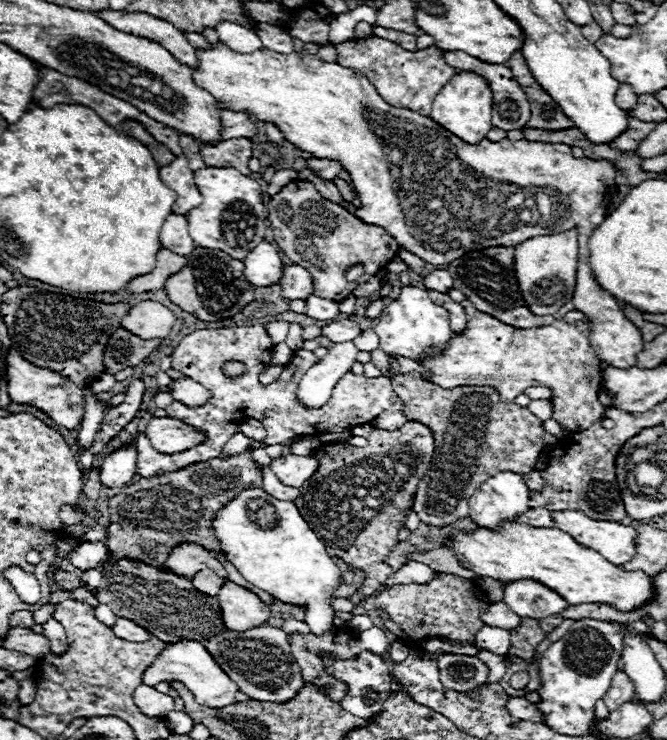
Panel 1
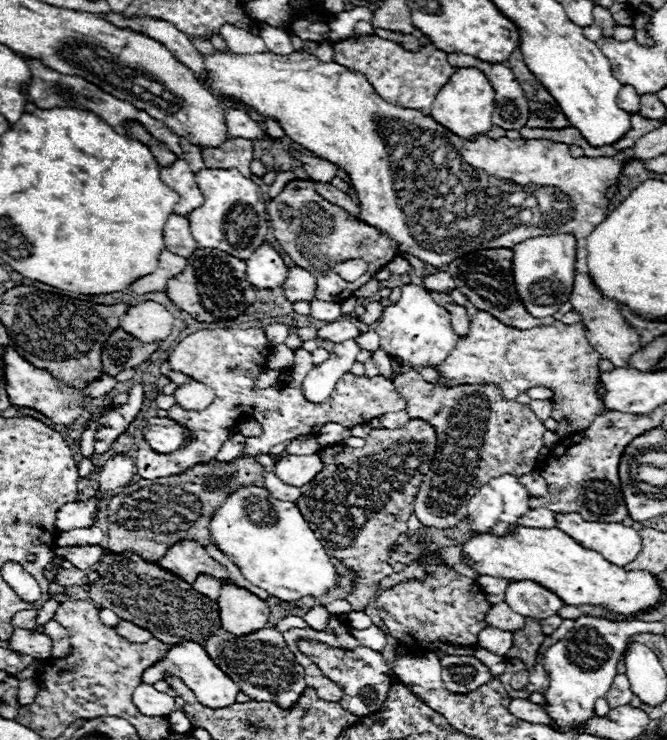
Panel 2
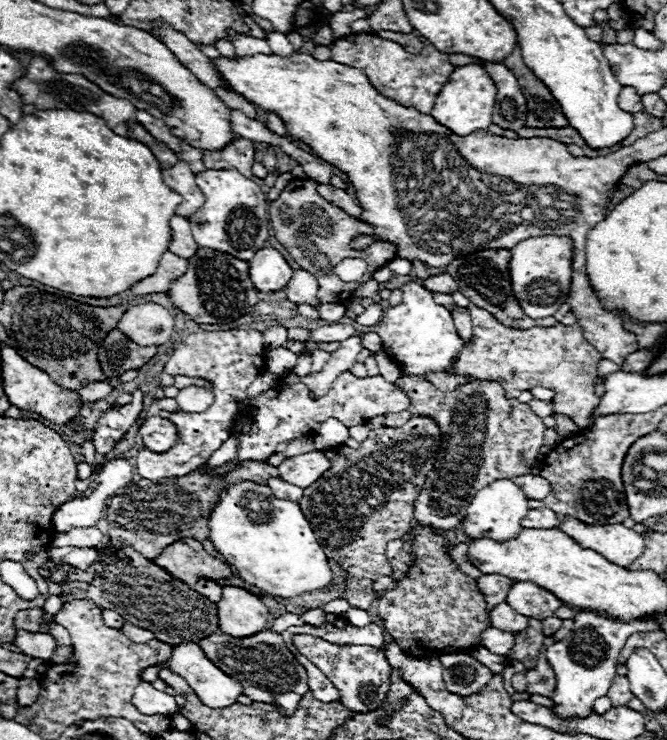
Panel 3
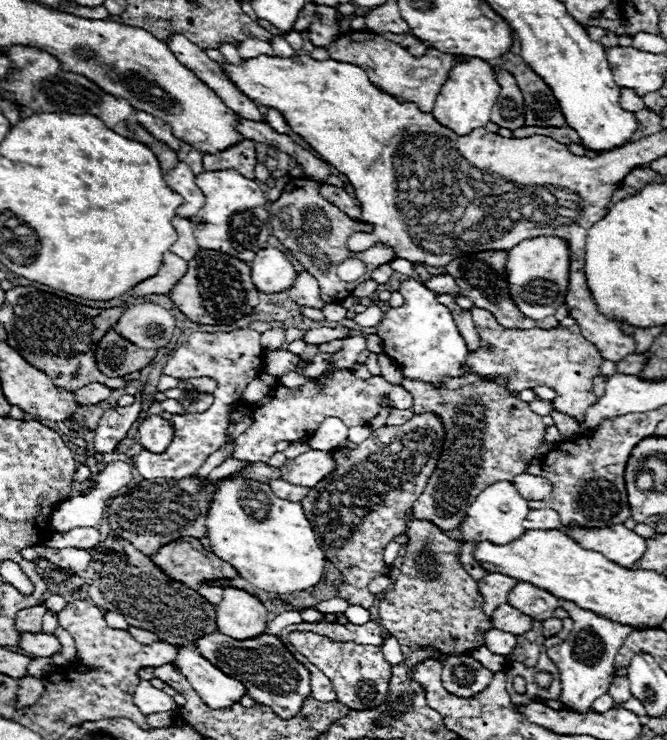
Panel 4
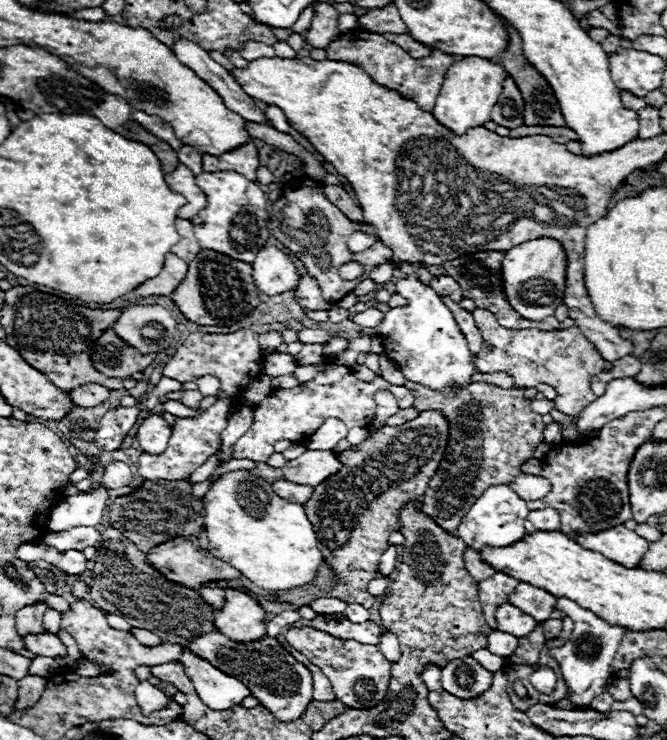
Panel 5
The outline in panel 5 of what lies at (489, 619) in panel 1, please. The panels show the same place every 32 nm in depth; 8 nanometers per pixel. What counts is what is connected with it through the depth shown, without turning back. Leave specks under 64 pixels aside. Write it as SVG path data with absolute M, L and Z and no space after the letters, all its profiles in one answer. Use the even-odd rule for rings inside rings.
M504 604L496 610L496 622L498 622L498 630L516 634L516 638L528 636L540 624L538 620L530 618L528 614L522 614L522 610L518 610L516 606L510 606L510 604Z

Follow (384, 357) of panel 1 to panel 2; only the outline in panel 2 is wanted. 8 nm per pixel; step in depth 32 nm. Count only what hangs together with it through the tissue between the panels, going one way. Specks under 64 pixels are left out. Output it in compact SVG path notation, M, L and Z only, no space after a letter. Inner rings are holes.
M384 350L372 352L372 358L374 358L374 362L376 362L376 366L378 366L378 370L380 370L380 374L384 378L388 378L388 380L394 380L396 378L396 372L392 368L392 358Z

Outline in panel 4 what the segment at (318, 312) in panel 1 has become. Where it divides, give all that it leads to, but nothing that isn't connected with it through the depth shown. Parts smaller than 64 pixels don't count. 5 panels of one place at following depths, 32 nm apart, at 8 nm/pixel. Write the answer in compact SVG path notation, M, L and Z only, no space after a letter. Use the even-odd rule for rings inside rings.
M326 304L326 306L322 308L322 312L324 312L324 316L326 316L328 322L340 322L340 320L346 318L346 314L348 314L348 310L342 308L340 304Z

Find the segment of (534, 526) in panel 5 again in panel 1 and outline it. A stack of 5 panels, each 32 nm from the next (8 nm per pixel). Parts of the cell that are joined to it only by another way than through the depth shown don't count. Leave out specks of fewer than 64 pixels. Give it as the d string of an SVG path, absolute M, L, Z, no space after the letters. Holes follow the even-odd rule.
M530 508L528 512L516 516L516 522L528 524L528 526L554 526L554 520L550 518L550 510L546 508Z

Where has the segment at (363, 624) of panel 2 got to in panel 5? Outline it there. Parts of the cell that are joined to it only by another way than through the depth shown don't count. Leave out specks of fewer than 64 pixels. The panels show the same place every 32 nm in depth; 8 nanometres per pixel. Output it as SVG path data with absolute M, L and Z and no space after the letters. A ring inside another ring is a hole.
M350 604L350 606L344 610L344 614L346 614L346 618L352 620L352 622L366 622L366 620L370 620L370 610L366 610L366 608L360 606L360 604Z

